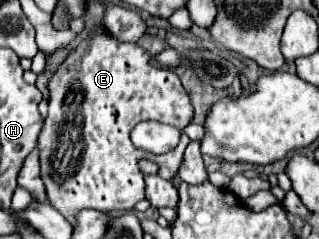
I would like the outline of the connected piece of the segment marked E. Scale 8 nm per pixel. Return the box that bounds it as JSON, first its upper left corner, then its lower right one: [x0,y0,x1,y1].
[38,27,192,223]

